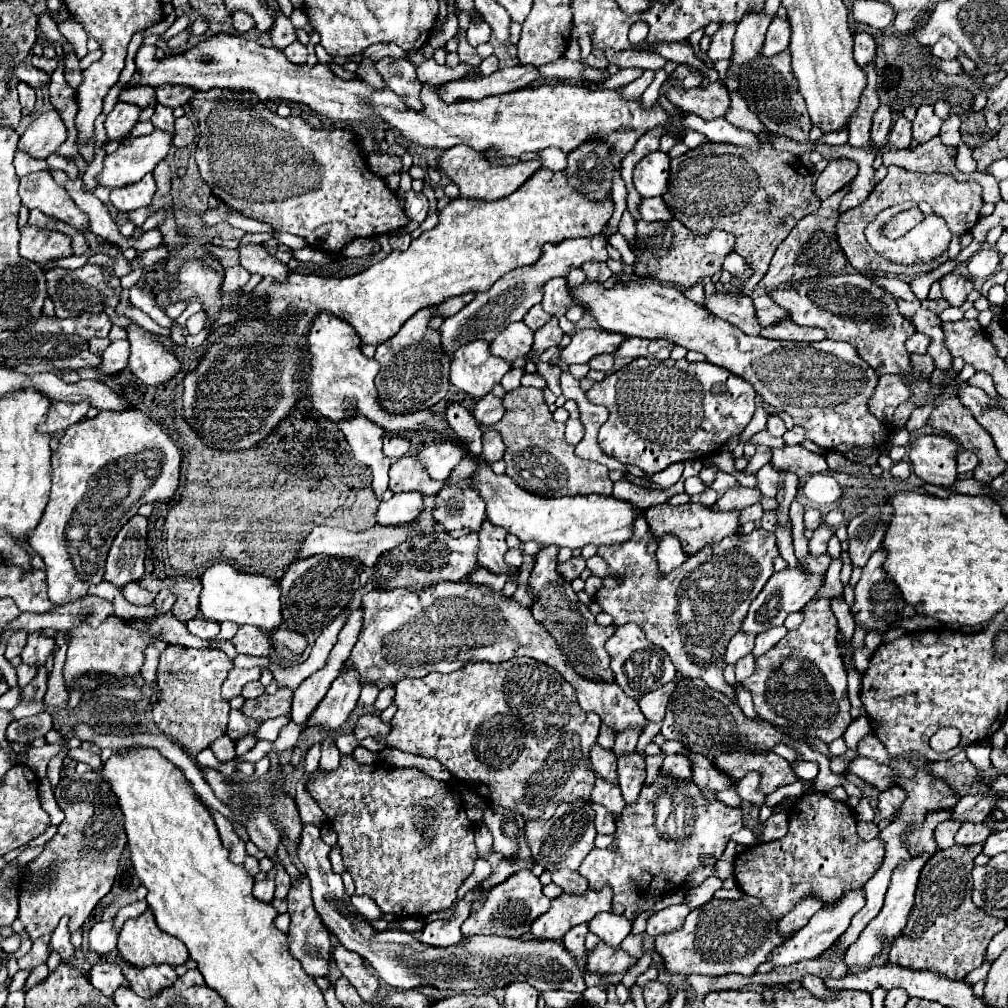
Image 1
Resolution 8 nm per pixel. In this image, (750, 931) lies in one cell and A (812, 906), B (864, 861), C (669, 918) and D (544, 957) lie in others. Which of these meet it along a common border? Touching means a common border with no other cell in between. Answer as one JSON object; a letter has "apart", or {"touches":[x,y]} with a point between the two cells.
{"A":{"touches":[779,931]},"B":{"touches":[769,912]},"C":{"touches":[676,928]},"D":"apart"}

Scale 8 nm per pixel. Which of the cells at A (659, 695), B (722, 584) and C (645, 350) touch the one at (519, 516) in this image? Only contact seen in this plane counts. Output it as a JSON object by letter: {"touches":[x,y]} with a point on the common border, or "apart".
{"A":"apart","B":{"touches":[626,540]},"C":"apart"}

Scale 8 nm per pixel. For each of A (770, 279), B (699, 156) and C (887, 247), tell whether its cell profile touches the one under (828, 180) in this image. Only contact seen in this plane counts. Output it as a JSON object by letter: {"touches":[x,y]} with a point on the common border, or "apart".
{"A":{"touches":[834,192]},"B":{"touches":[815,193]},"C":"apart"}

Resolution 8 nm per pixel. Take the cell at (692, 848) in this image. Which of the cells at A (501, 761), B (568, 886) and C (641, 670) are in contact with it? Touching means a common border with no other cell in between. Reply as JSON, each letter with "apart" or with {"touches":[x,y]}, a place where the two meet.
{"A":"apart","B":{"touches":[584,878]},"C":"apart"}

